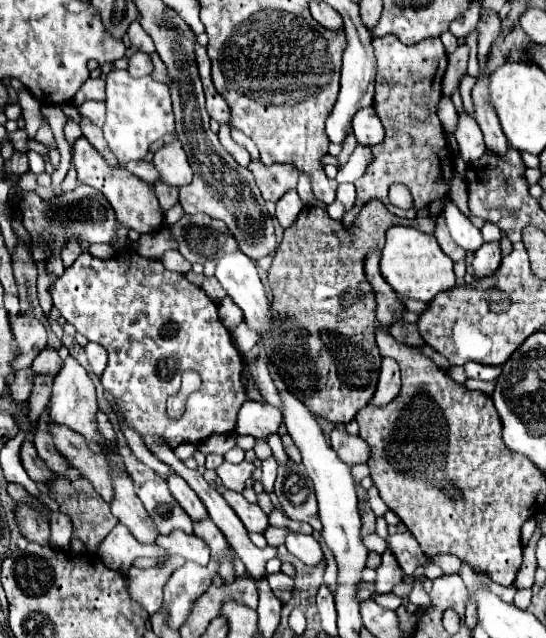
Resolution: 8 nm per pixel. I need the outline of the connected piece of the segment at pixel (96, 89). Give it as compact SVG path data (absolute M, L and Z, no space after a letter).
M89 79L89 81L85 81L85 85L81 85L77 95L73 97L73 105L77 107L77 105L81 105L87 99L105 101L105 81L103 79Z

